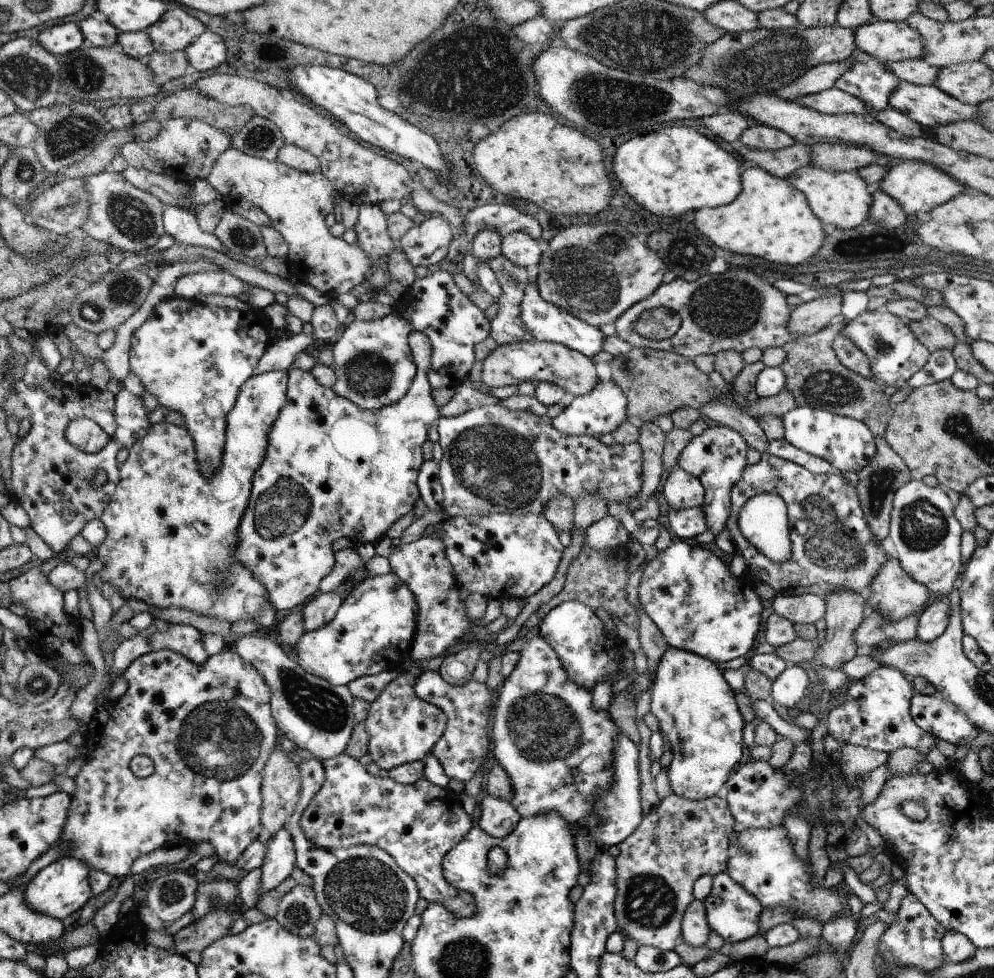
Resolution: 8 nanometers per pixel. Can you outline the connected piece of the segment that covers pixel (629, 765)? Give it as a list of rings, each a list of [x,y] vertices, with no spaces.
[[[619,730],[612,764],[615,770],[615,781],[611,789],[604,793],[602,797],[598,797],[595,802],[594,814],[602,818],[604,822],[589,832],[593,836],[593,841],[596,841],[600,846],[609,848],[612,845],[619,845],[636,830],[642,820],[644,814],[641,809],[641,780],[639,777],[638,757],[639,748]]]

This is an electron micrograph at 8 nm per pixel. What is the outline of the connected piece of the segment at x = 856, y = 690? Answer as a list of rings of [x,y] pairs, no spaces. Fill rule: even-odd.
[[[880,666],[847,688],[844,704],[829,712],[829,734],[841,745],[850,743],[888,753],[909,746],[927,754],[935,747],[936,738],[912,720],[910,707],[914,695],[910,678],[898,669]]]

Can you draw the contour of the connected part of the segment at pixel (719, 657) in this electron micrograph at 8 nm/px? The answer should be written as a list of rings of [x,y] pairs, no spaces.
[[[674,538],[672,544],[645,568],[638,590],[639,602],[652,622],[660,628],[669,647],[684,649],[708,658],[720,665],[744,656],[756,640],[762,622],[762,603],[753,589],[753,580],[736,578],[714,552],[694,540]]]

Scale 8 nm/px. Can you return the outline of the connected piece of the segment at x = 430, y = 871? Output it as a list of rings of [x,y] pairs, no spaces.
[[[344,752],[321,762],[325,768],[325,781],[322,788],[313,796],[304,809],[299,825],[308,842],[325,849],[348,848],[356,845],[372,845],[380,847],[392,855],[402,870],[407,871],[420,889],[420,894],[429,903],[442,905],[456,918],[468,919],[477,910],[475,898],[466,891],[455,889],[443,875],[443,860],[472,830],[472,817],[462,809],[459,796],[450,788],[439,787],[422,778],[414,784],[403,785],[383,774],[379,777],[370,775],[358,759]]]

